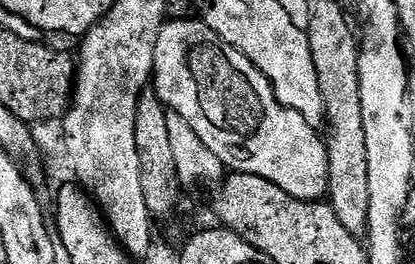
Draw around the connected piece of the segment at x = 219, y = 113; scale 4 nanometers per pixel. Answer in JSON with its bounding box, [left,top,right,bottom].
[153,19,327,202]

